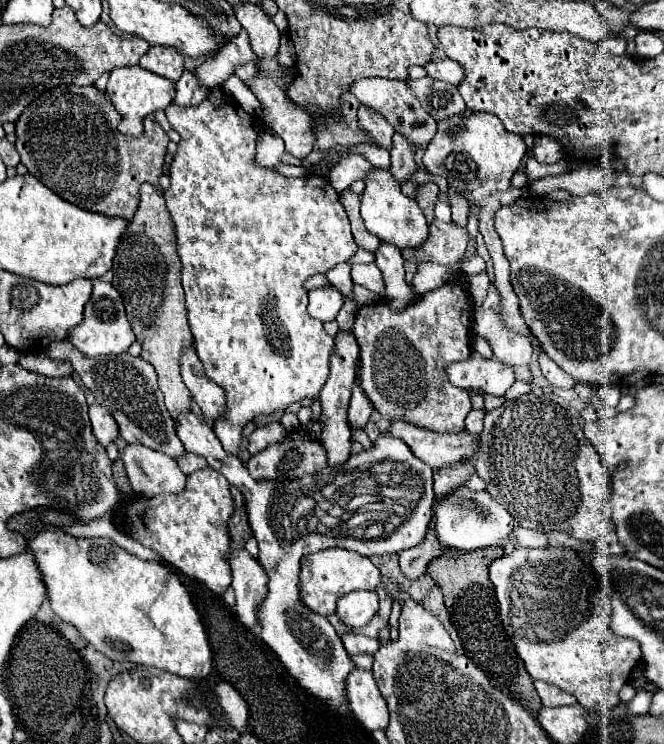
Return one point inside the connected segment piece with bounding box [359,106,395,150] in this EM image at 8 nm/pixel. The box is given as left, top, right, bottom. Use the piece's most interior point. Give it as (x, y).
(375, 125)

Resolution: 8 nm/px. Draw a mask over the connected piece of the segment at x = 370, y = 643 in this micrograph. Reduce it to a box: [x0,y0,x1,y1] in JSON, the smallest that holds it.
[341,632,379,656]

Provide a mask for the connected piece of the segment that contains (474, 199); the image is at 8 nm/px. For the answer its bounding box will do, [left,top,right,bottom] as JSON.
[423,112,531,338]

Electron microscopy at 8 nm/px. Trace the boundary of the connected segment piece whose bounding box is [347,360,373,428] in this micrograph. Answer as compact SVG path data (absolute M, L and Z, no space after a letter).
M357 360L357 380L353 384L353 394L351 394L351 402L349 402L349 410L347 410L347 420L357 426L363 428L369 420L369 416L373 414L373 404L369 404L369 398L365 398L363 390L359 388L359 368L361 362Z

